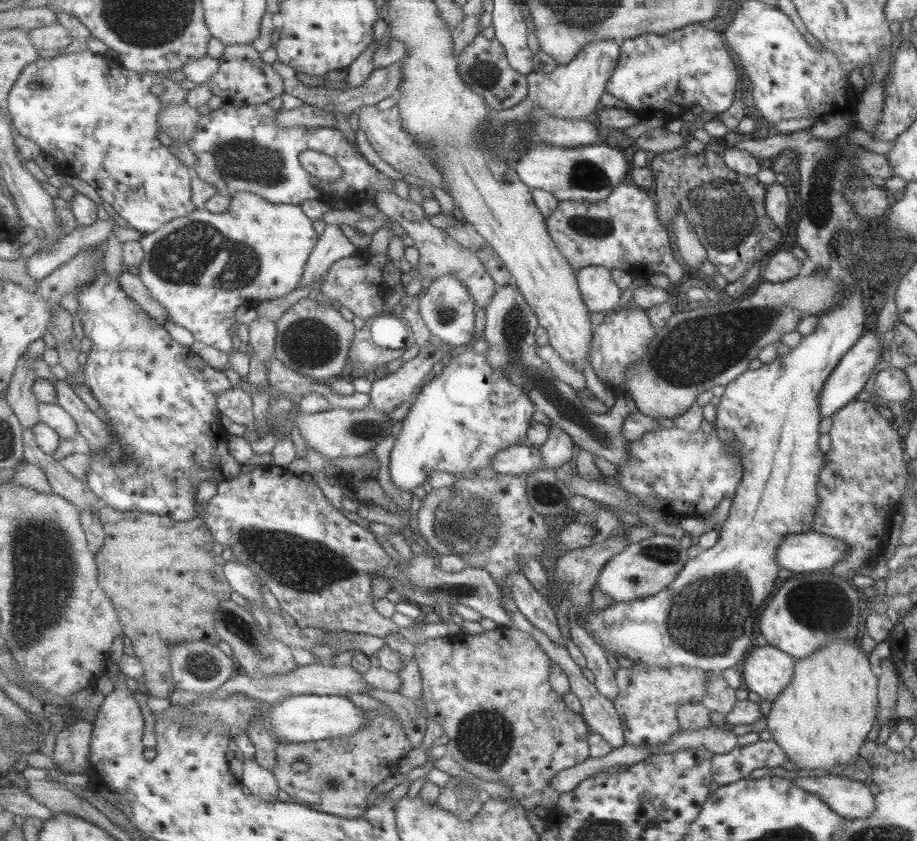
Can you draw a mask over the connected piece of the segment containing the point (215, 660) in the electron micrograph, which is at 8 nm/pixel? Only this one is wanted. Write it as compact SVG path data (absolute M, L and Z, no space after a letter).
M206 640L176 644L175 647L171 647L171 660L177 688L193 694L215 692L235 676L238 667L234 656L227 656L219 646L209 644Z

